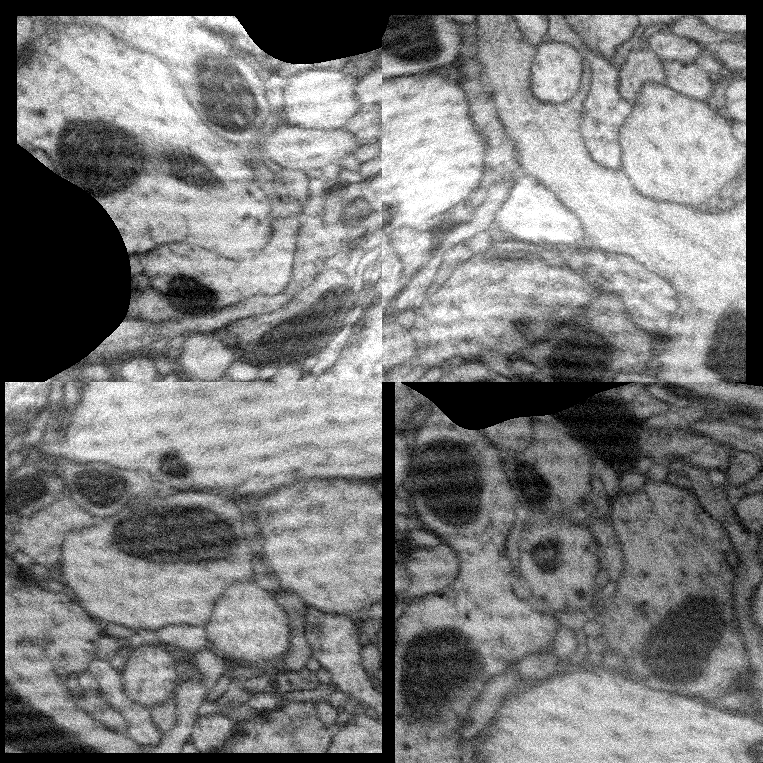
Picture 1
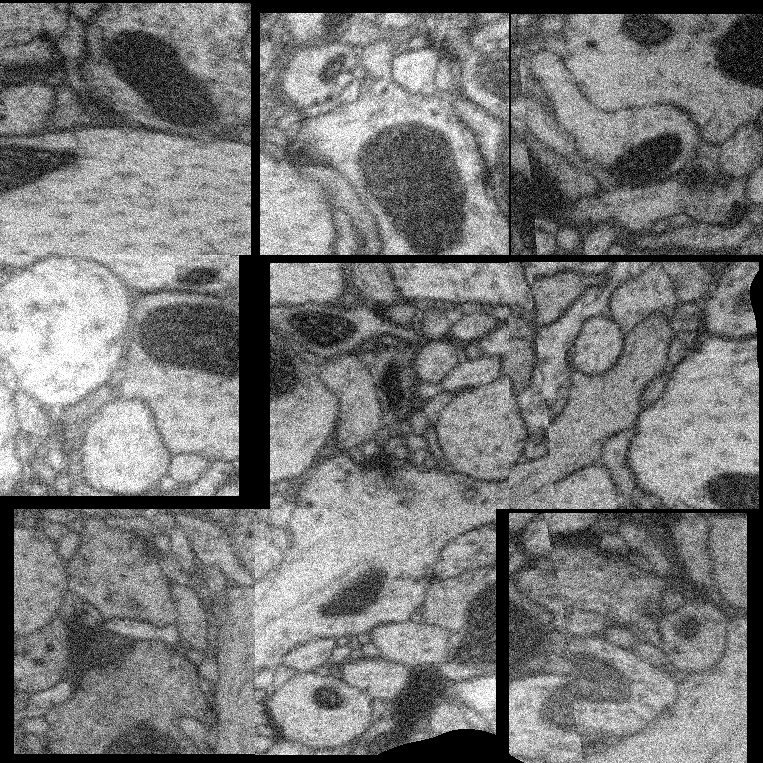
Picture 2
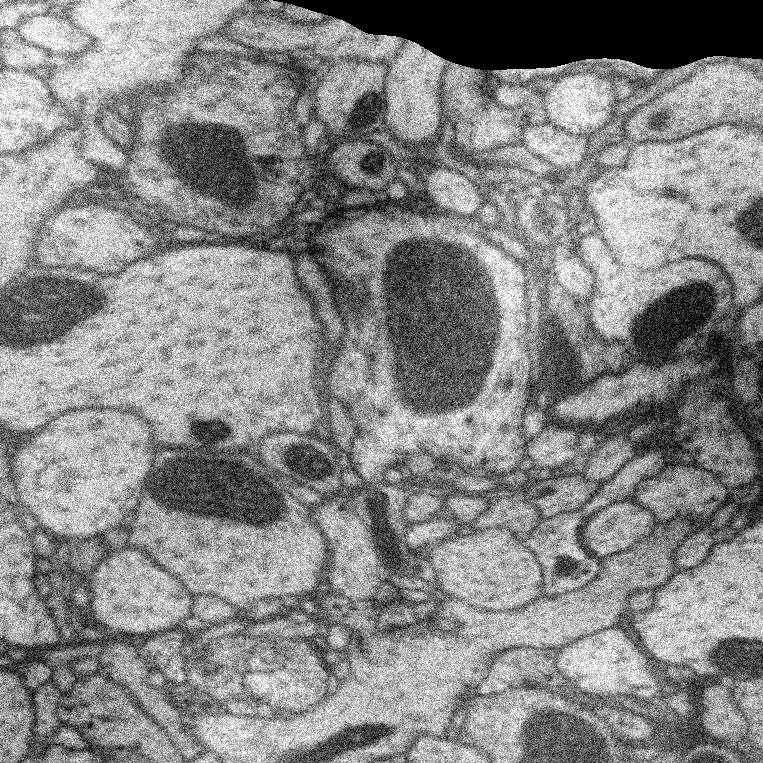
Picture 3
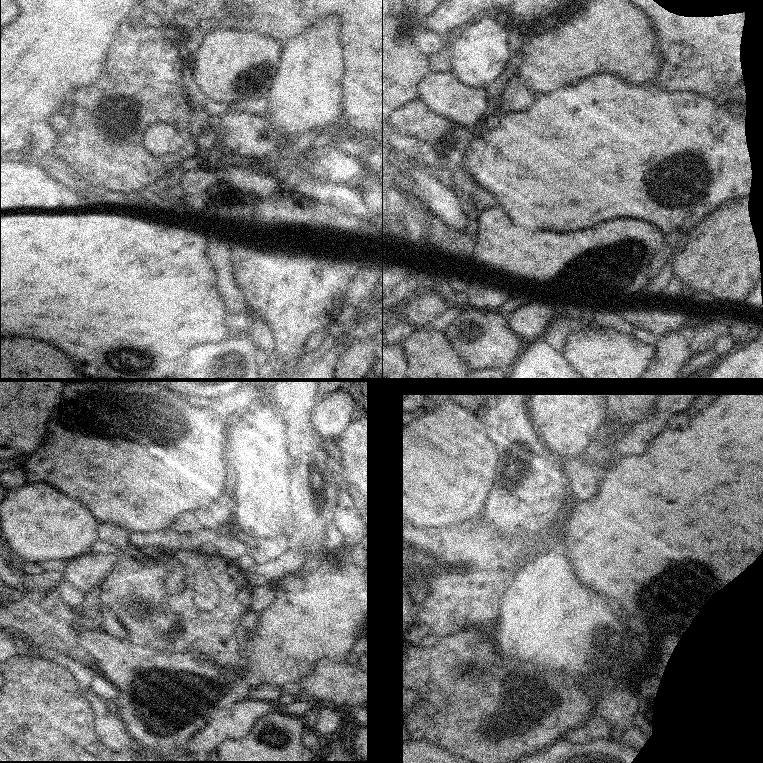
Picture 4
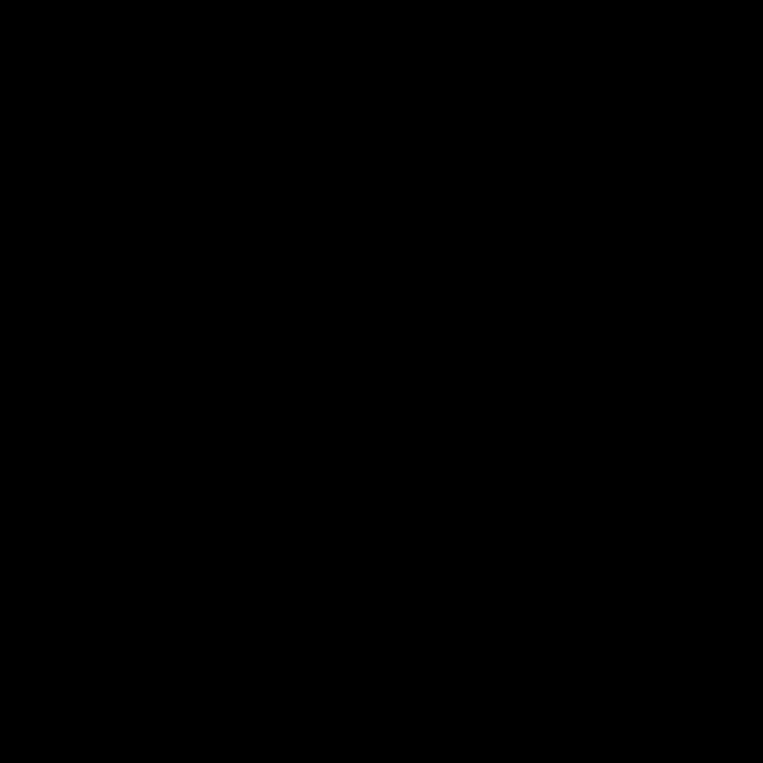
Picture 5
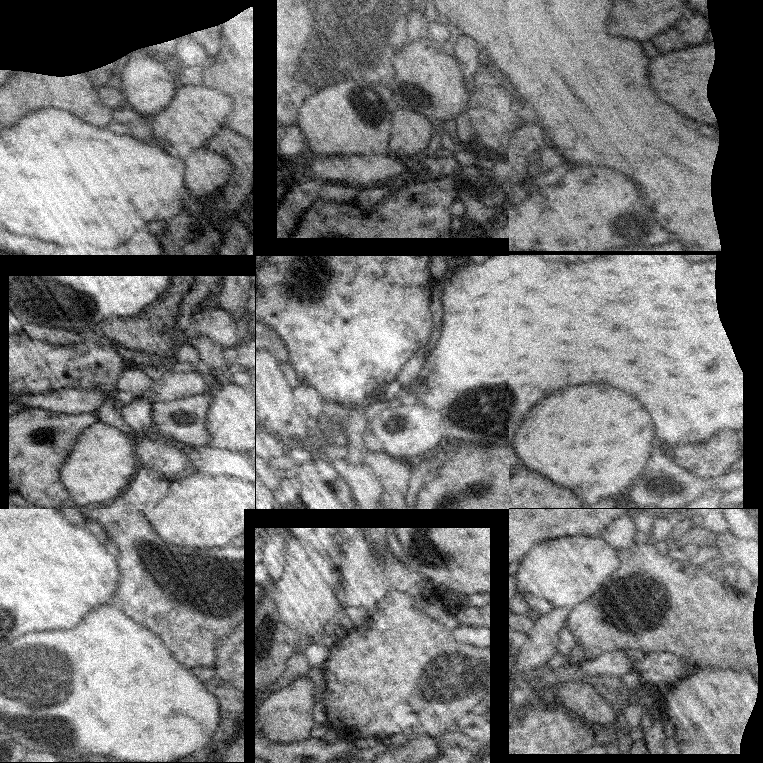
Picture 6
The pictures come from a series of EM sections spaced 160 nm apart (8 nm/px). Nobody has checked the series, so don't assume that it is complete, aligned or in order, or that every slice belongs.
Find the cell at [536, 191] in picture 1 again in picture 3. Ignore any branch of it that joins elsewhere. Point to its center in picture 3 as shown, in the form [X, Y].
[604, 663]

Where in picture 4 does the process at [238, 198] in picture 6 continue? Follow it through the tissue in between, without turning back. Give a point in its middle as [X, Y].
[413, 119]

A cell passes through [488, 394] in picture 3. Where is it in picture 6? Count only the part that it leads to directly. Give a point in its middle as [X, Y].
[351, 310]

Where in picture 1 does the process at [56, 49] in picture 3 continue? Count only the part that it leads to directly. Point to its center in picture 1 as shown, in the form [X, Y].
[754, 512]

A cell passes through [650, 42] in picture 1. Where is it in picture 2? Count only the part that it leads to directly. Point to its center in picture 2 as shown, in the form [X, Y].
[503, 340]

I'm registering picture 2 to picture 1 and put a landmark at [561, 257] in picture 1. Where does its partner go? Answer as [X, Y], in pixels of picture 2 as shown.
[538, 548]

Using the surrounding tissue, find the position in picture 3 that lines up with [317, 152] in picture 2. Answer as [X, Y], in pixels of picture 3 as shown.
[356, 245]

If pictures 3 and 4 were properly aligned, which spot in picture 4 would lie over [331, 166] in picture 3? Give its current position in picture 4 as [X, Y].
[221, 132]

